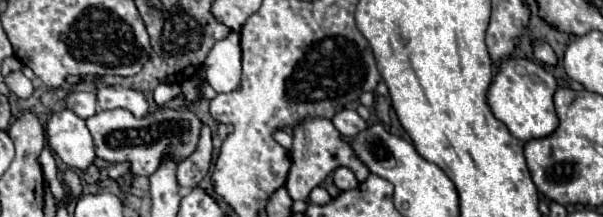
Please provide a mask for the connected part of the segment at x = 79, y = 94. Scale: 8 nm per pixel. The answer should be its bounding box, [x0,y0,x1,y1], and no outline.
[67,91,97,119]

